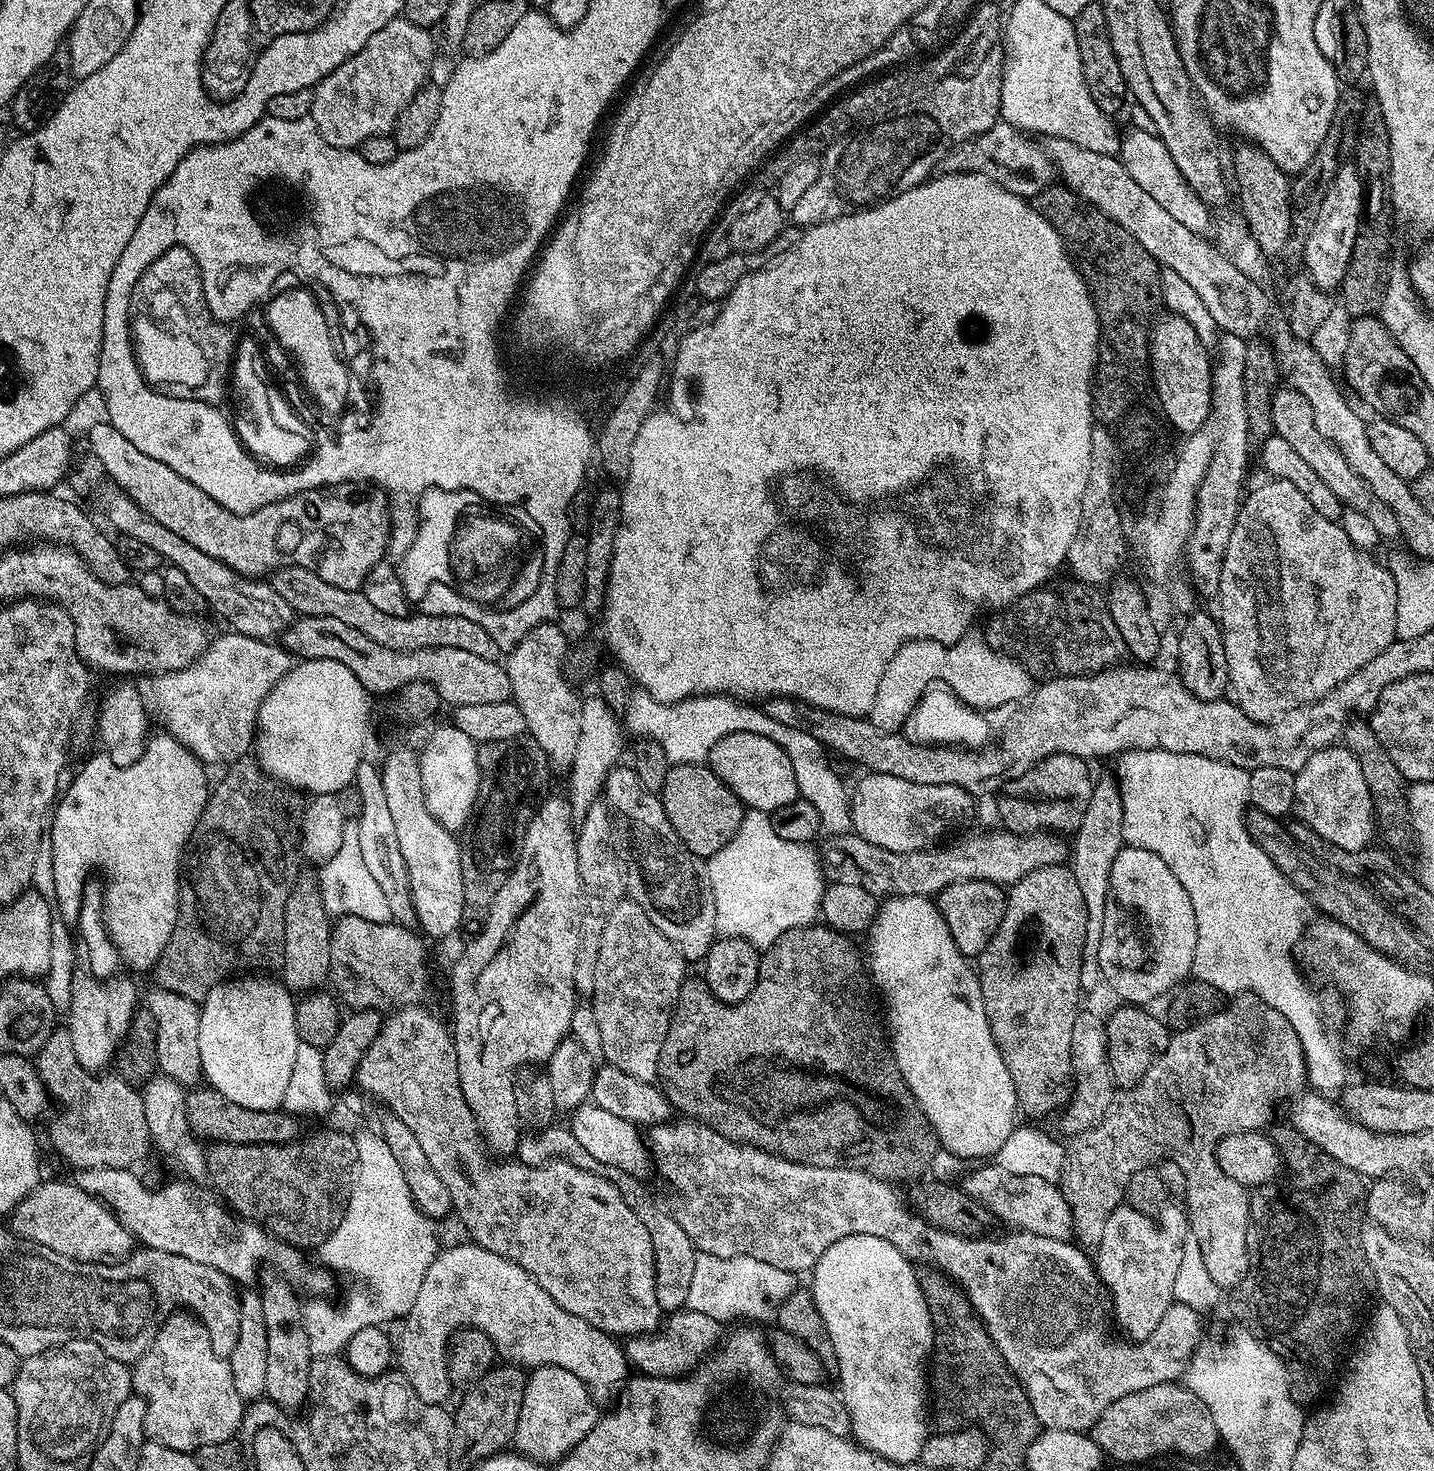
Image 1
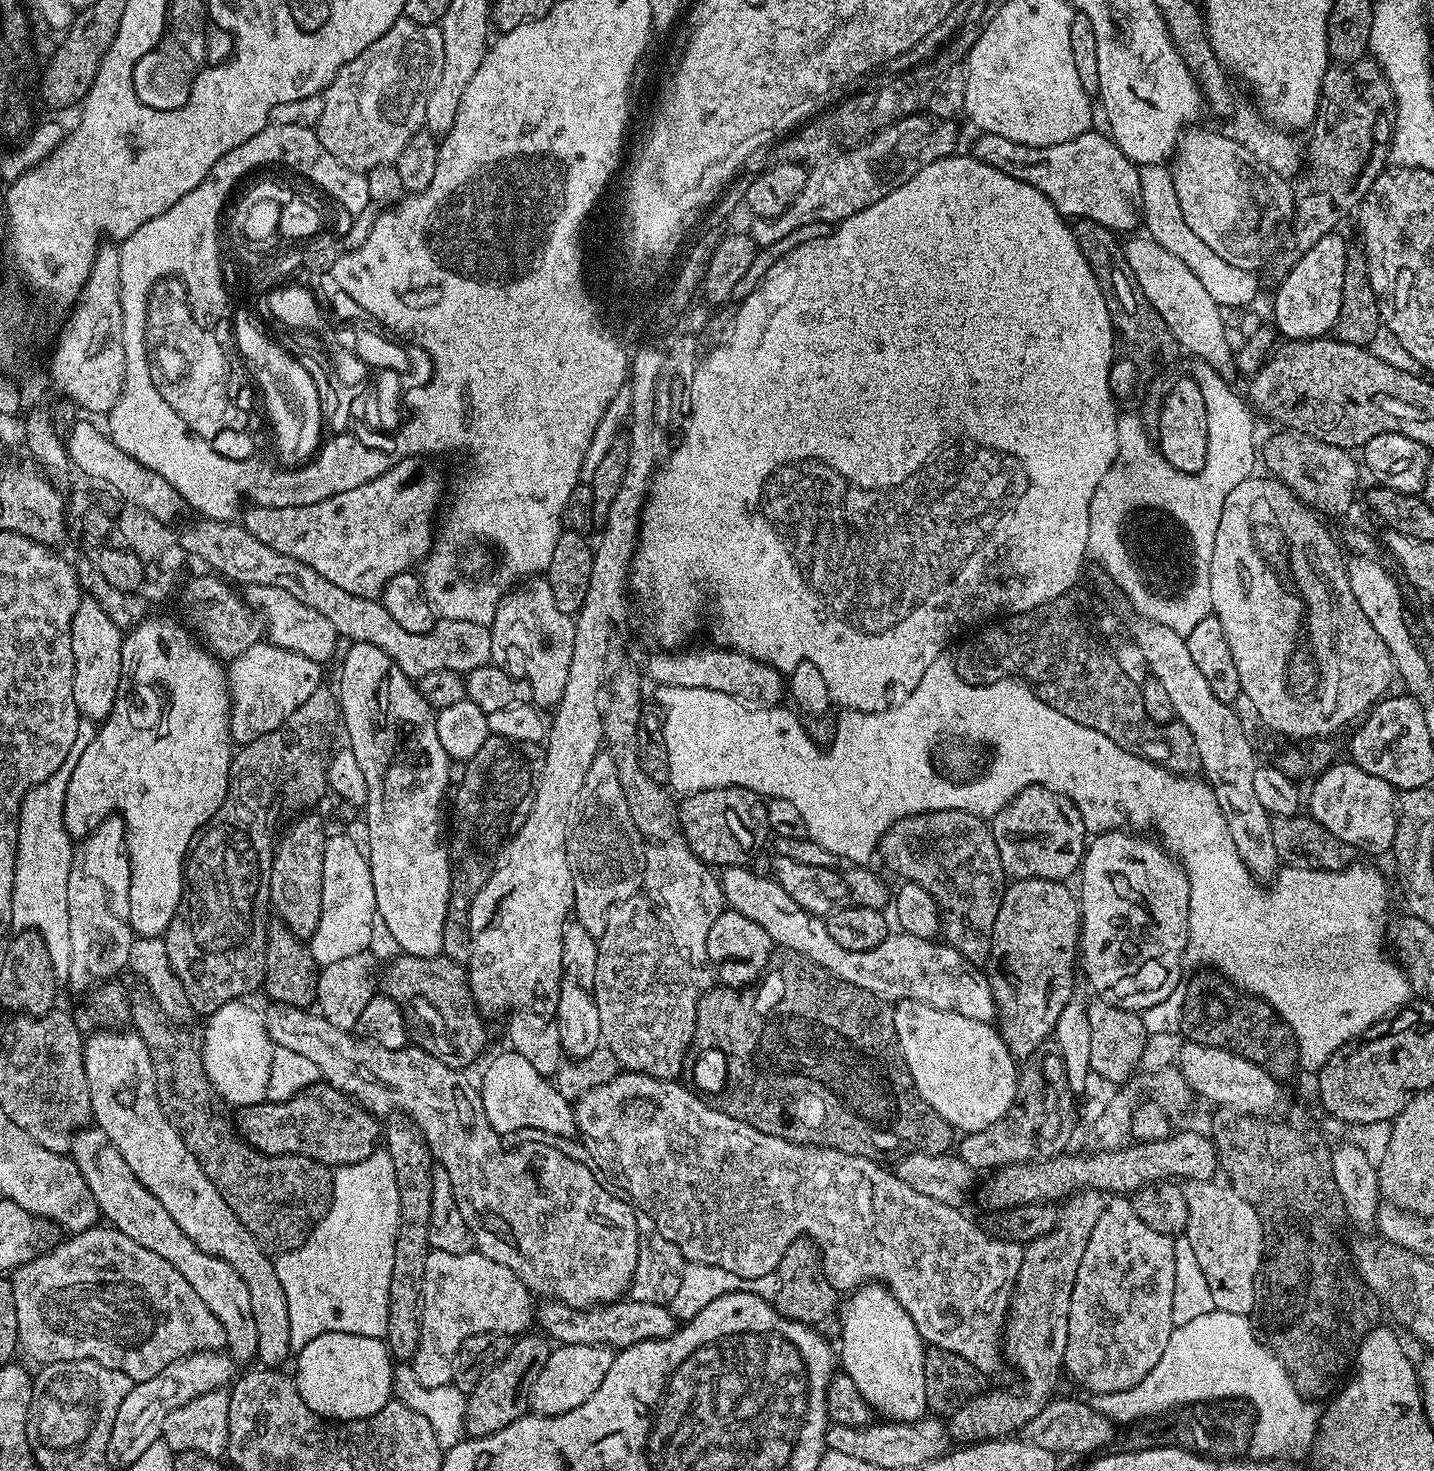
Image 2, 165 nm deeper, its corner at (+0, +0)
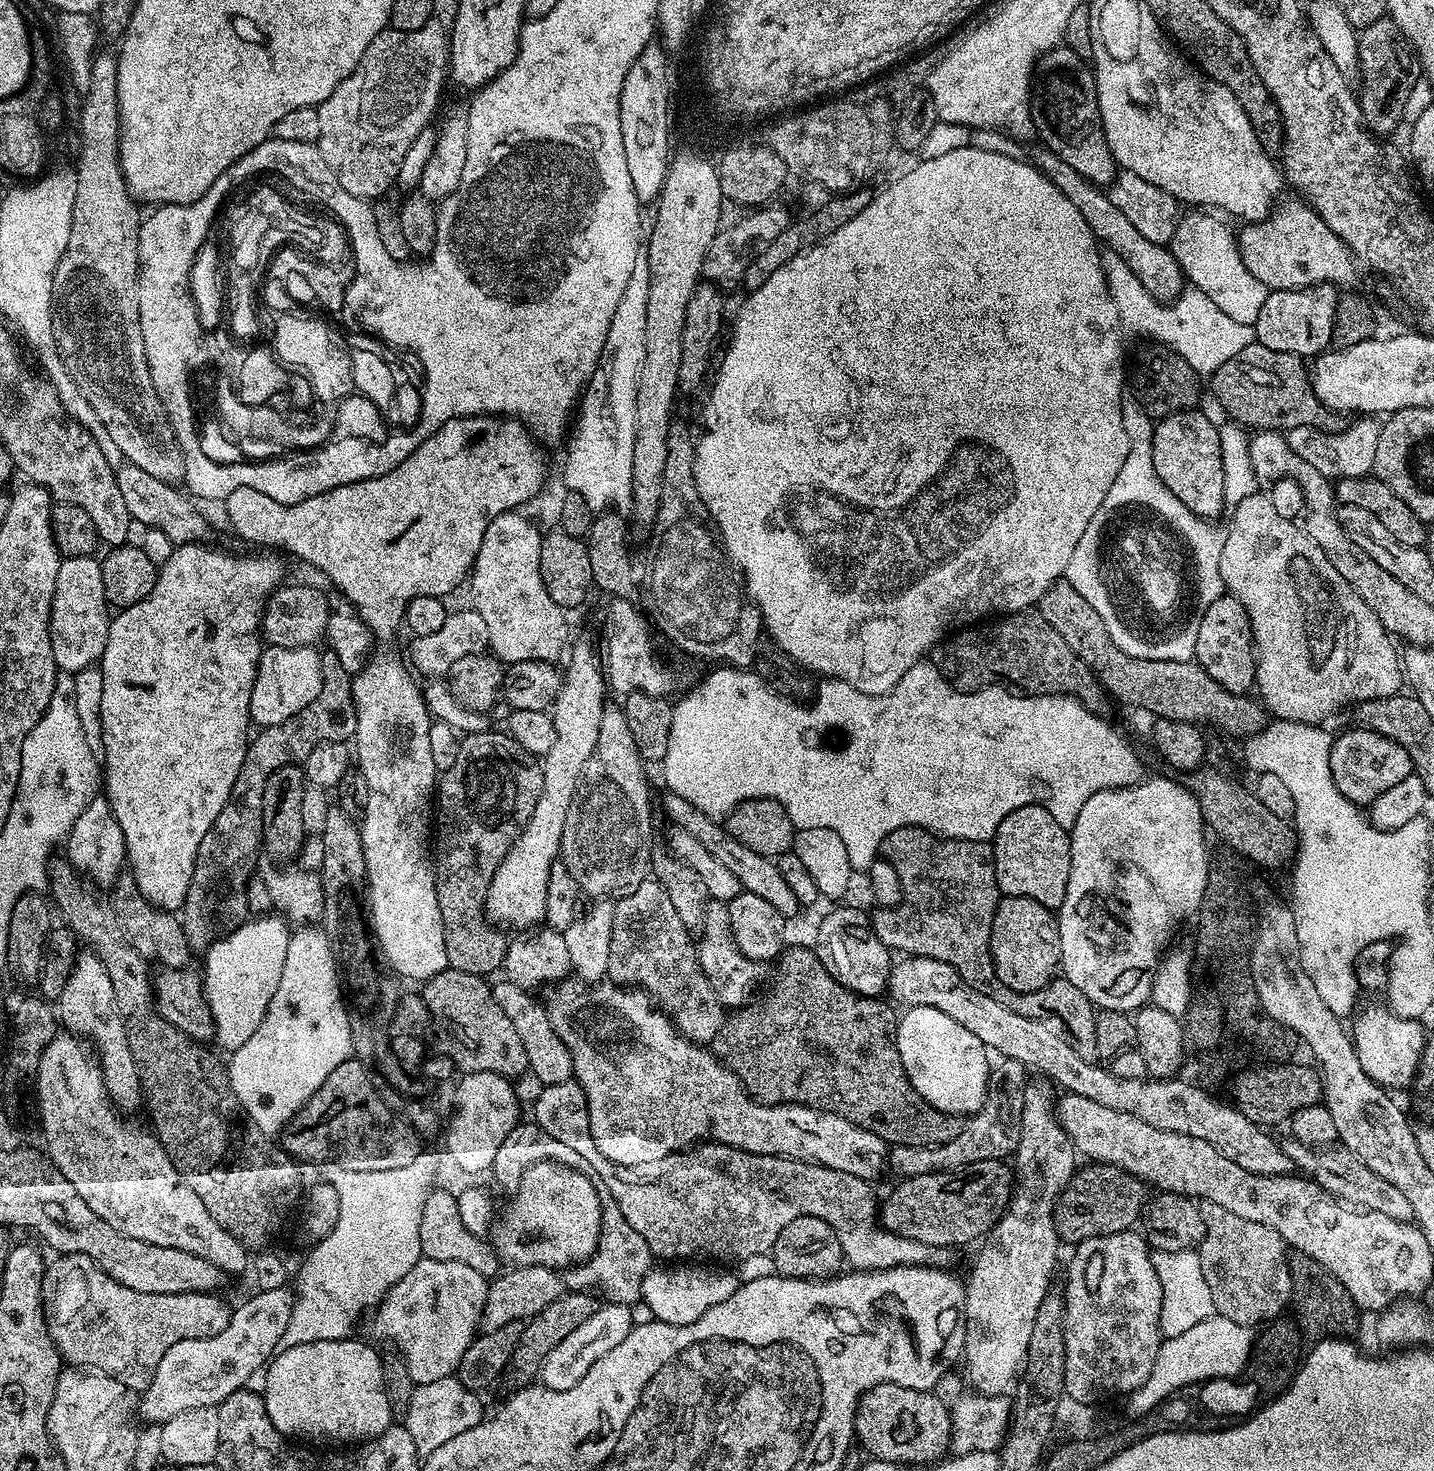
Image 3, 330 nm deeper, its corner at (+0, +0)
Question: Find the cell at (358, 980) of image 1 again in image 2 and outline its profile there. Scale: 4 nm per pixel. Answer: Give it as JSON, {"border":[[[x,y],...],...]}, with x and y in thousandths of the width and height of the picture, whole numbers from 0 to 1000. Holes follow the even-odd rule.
{"border":[[[279,649],[277,651],[271,659],[267,659],[267,676],[278,681],[278,684],[282,687],[282,694],[288,697],[290,695],[294,701],[298,702],[301,706],[301,712],[305,718],[315,726],[326,727],[326,723],[331,723],[337,717],[338,712],[340,710],[340,699],[338,697],[338,691],[329,678],[324,656],[317,654],[309,649]]]}

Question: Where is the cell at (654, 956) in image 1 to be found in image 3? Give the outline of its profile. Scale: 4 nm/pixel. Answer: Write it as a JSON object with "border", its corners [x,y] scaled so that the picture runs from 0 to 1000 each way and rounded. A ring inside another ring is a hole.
{"border":[[[457,597],[449,598],[442,608],[429,613],[423,666],[427,669],[448,672],[469,691],[471,700],[479,707],[494,711],[505,696],[506,687],[499,680],[492,662],[490,662],[485,642],[480,636],[481,632],[476,630],[463,602]]]}

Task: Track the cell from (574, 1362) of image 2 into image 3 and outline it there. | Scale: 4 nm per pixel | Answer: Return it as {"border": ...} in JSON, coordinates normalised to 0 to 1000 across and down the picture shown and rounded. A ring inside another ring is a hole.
{"border":[[[419,886],[414,895],[409,896],[406,901],[402,902],[391,914],[384,918],[384,920],[381,920],[377,929],[376,940],[384,945],[397,945],[397,942],[403,942],[403,939],[409,937],[409,931],[411,931],[411,929],[414,929],[420,920],[428,918],[428,915],[431,915],[431,912],[434,912],[441,903],[439,887]]]}

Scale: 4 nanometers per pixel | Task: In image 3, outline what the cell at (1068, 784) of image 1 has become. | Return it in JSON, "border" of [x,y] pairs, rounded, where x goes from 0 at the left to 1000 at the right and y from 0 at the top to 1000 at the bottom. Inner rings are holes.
{"border":[[[716,547],[699,556],[692,574],[695,587],[695,602],[701,609],[721,610],[727,616],[738,619],[743,610],[743,600],[746,600],[746,575],[748,569],[745,564],[735,559],[727,548]]]}

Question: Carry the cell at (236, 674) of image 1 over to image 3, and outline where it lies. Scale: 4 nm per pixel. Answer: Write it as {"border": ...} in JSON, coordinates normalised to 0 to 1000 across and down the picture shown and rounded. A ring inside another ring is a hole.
{"border":[[[185,440],[181,445],[177,469],[174,472],[175,492],[181,495],[188,495],[194,491],[205,488],[205,485],[213,483],[213,480],[222,475],[225,466],[223,443],[220,440]]]}

